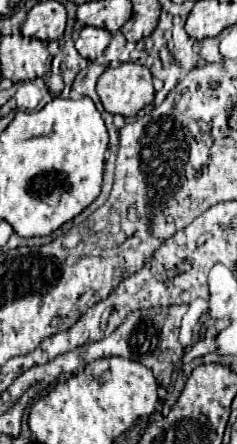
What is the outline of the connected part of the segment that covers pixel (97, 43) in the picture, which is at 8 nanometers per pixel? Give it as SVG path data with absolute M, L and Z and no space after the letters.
M84 27L76 39L76 49L82 57L94 61L110 43L110 31L98 27Z

